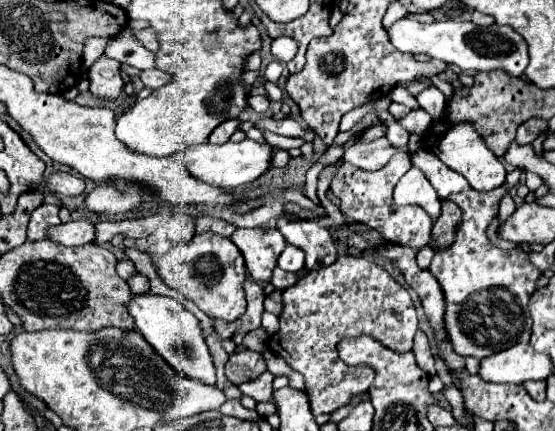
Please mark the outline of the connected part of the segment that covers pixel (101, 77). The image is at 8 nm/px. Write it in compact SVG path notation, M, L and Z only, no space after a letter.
M102 55L88 69L88 79L90 79L90 91L102 99L116 99L124 85L120 77L120 63L106 55Z

